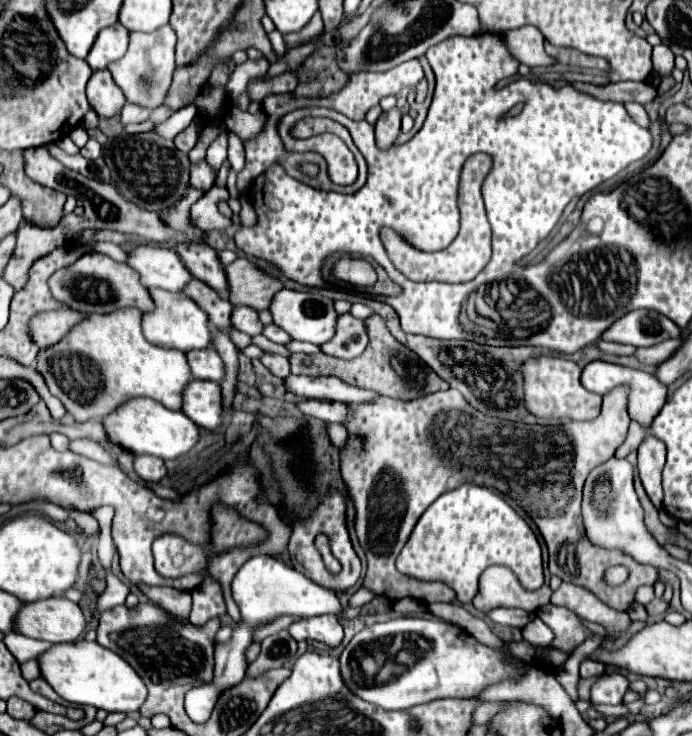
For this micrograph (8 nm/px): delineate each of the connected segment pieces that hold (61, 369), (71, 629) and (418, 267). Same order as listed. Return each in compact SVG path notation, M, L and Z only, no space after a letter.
M118 308L116 312L108 312L104 316L86 316L58 344L52 344L38 352L36 370L46 380L48 390L64 404L66 412L76 422L84 422L90 418L96 418L96 420L104 418L108 412L118 408L122 402L136 398L136 396L152 398L170 410L180 410L182 406L180 392L184 384L192 380L186 354L180 350L168 350L168 348L150 344L142 336L140 324L142 324L142 312L138 308Z
M46 598L40 602L30 602L16 614L14 632L46 640L50 644L74 642L82 636L86 628L82 610L78 604L66 598Z
M472 154L462 168L460 184L458 184L458 208L460 208L460 234L456 240L440 252L420 252L406 244L400 236L392 232L392 228L380 230L380 240L386 248L388 258L392 260L394 268L400 270L410 280L438 280L438 282L468 282L472 280L490 260L490 224L486 220L480 188L484 176L490 172L492 158L486 154Z

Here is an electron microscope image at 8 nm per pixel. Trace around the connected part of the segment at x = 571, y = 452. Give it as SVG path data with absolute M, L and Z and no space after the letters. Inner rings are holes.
M627 385L615 387L603 397L600 416L590 422L572 422L568 420L562 426L530 426L522 422L504 422L500 418L484 416L470 406L456 406L456 390L434 392L422 396L418 400L402 402L394 398L376 398L372 402L348 404L350 418L344 428L348 430L348 440L340 450L340 468L342 478L354 498L356 504L356 534L368 558L368 572L364 578L364 588L372 590L374 596L398 600L398 614L414 614L424 612L430 602L454 602L456 594L452 588L440 582L418 582L410 576L404 576L396 570L394 562L400 554L406 538L410 536L414 524L420 514L444 492L450 492L462 484L480 484L486 488L496 488L500 494L518 500L520 508L532 518L538 526L548 552L550 552L550 574L558 576L562 582L572 582L594 592L604 604L616 610L628 610L634 602L634 594L638 586L654 584L658 578L658 570L652 566L636 564L630 556L622 552L596 548L584 536L584 526L580 520L580 502L582 502L582 486L592 468L610 460L616 448L624 442L631 419L627 411L629 388ZM602 562L616 562L630 570L630 578L622 586L608 586L602 582Z

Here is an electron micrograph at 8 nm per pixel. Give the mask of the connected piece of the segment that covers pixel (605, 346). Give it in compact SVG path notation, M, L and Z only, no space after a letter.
M598 340L596 344L598 344L598 348L602 348L602 350L608 352L608 354L634 354L634 352L636 352L634 346L622 346L622 344L616 344L616 342Z

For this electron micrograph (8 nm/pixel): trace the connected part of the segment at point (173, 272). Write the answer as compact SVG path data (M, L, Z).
M138 244L128 252L126 264L138 272L140 282L146 288L164 288L170 292L182 292L184 284L192 280L192 274L180 262L174 250Z

